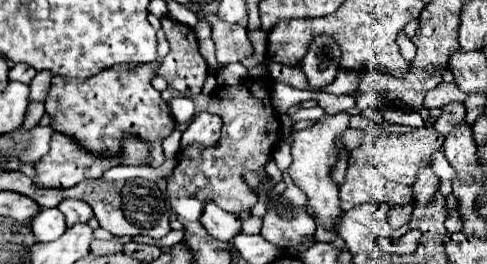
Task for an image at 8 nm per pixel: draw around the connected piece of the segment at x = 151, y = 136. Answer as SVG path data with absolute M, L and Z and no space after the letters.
M156 65L140 67L112 67L110 71L90 79L58 79L52 77L52 87L46 99L46 113L50 115L50 127L62 135L70 135L76 143L92 155L122 155L122 141L126 135L134 135L144 143L150 143L150 157L146 165L160 167L164 163L162 139L174 131L174 119L170 105L152 87Z

